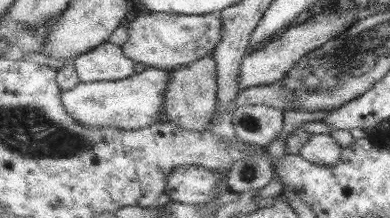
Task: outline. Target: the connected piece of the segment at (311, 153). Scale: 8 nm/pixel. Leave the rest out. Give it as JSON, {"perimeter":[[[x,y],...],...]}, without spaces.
{"perimeter":[[[313,134],[299,155],[316,165],[334,167],[342,159],[342,147],[330,134]]]}

